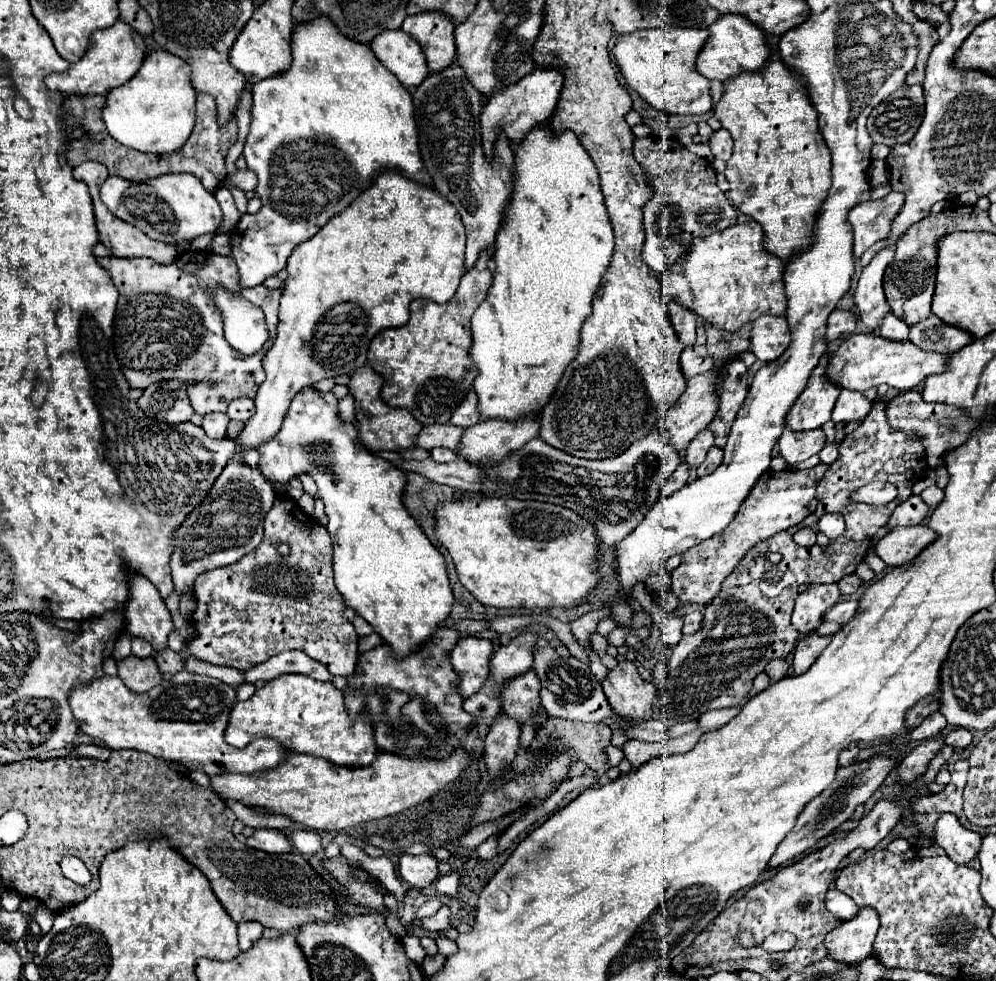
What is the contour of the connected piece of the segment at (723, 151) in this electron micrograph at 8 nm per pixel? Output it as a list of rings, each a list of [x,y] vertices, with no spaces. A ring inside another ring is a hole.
[[[718,129],[710,137],[710,149],[712,149],[716,159],[728,161],[732,157],[732,137],[730,137],[730,133],[726,129]]]

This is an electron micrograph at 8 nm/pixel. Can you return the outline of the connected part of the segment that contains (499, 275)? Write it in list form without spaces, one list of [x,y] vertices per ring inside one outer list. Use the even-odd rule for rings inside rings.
[[[550,121],[534,127],[514,145],[514,185],[496,235],[492,285],[472,315],[470,357],[478,369],[474,391],[484,417],[518,419],[544,407],[568,361],[576,357],[580,327],[592,313],[592,299],[606,273],[612,249],[614,233],[600,191],[598,169],[588,151],[570,129],[554,133]]]

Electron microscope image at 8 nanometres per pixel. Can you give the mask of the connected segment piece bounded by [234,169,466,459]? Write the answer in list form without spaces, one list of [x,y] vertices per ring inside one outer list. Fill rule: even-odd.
[[[388,169],[362,191],[356,201],[342,213],[334,215],[314,237],[302,241],[288,259],[288,279],[284,281],[280,299],[280,321],[274,345],[264,357],[266,381],[254,397],[256,411],[244,423],[244,429],[234,437],[242,447],[234,457],[242,459],[244,449],[258,449],[270,441],[284,421],[294,395],[316,381],[336,375],[350,375],[366,365],[366,353],[372,337],[384,327],[400,327],[410,319],[410,301],[426,297],[436,303],[446,303],[454,297],[464,273],[466,233],[454,205],[434,187],[420,185],[406,177],[400,169]],[[340,303],[352,303],[362,311],[332,311]]]

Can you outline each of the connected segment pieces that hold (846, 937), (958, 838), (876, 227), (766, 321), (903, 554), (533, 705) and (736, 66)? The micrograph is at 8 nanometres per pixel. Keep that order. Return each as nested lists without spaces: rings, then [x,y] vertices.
[[[862,907],[858,913],[842,921],[836,929],[826,935],[826,949],[830,957],[838,957],[838,961],[858,965],[864,957],[872,953],[872,943],[878,933],[880,919],[872,907]]]
[[[940,813],[934,823],[934,841],[946,851],[952,861],[970,863],[980,845],[980,835],[960,825],[958,817],[952,813]]]
[[[888,193],[882,199],[870,199],[858,203],[848,213],[848,221],[854,231],[854,257],[860,259],[862,253],[872,247],[876,241],[882,241],[888,231],[894,215],[902,207],[904,195],[902,193]]]
[[[764,315],[752,323],[750,351],[764,363],[770,363],[782,355],[790,343],[790,329],[786,317]]]
[[[928,525],[896,527],[876,543],[874,551],[888,567],[898,567],[912,561],[934,539],[936,533]]]
[[[532,669],[522,675],[516,675],[516,677],[508,679],[504,683],[504,687],[500,689],[502,709],[506,713],[510,713],[512,717],[518,717],[518,721],[522,721],[522,723],[526,723],[534,711],[540,711],[538,723],[542,723],[542,721],[546,721],[546,713],[542,711],[538,691],[540,691],[540,683]]]
[[[724,13],[708,27],[708,31],[710,31],[710,37],[708,37],[706,45],[700,49],[698,59],[696,59],[696,69],[706,79],[724,81],[742,71],[758,71],[758,67],[764,67],[764,63],[768,59],[768,51],[770,51],[768,41],[764,37],[764,31],[760,31],[744,15]]]

